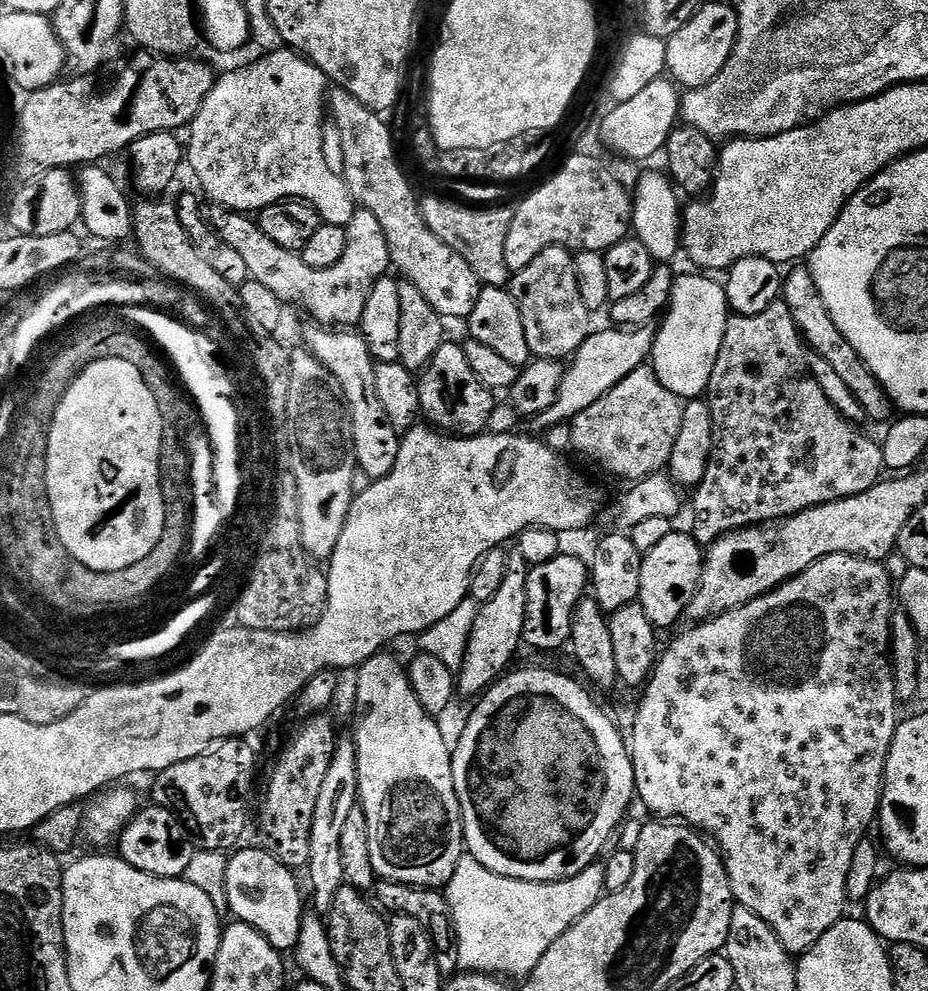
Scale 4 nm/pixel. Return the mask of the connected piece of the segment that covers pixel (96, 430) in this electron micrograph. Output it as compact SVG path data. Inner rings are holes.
M105 355L104 360L96 360L93 364L85 363L72 380L72 385L65 392L61 404L57 406L56 413L50 424L47 425L48 442L43 445L46 462L46 482L52 488L52 508L54 510L54 523L60 524L60 536L84 564L92 564L92 568L100 568L103 572L107 568L120 568L134 566L142 561L158 545L165 523L165 509L159 470L159 450L162 449L163 422L162 414L158 410L158 402L154 402L154 394L150 394L150 386L146 386L142 374L136 366L124 361L116 355Z

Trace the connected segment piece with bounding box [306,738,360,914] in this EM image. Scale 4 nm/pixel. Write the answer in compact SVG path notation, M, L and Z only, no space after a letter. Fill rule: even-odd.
M337 739L334 756L330 768L326 770L325 781L318 790L318 802L314 806L314 822L310 826L310 862L306 869L308 884L312 887L312 904L317 913L327 914L334 902L334 894L345 887L346 881L342 874L342 854L338 841L342 838L342 829L350 810L358 807L358 770L356 766L355 739Z

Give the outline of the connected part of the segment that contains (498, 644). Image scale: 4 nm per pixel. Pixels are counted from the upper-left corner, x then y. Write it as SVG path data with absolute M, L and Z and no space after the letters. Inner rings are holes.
M518 555L508 557L506 578L498 594L490 602L480 605L478 618L474 618L474 630L470 630L470 642L466 646L466 658L456 676L456 691L462 697L479 698L513 667L512 659L522 648L524 623L526 622L526 578L528 564Z

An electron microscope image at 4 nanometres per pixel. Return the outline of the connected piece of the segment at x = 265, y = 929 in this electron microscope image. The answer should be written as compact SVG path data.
M243 848L227 857L225 886L229 913L239 923L258 930L258 934L262 934L266 942L270 942L270 946L280 953L287 953L287 948L288 951L295 949L301 922L306 915L306 910L302 908L300 884L296 881L297 873L282 866L282 862L264 848Z

